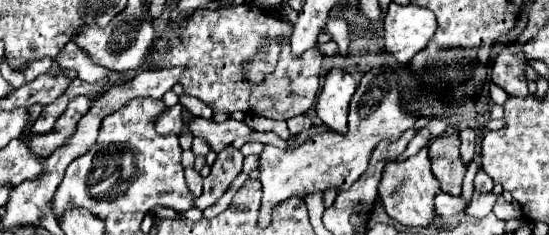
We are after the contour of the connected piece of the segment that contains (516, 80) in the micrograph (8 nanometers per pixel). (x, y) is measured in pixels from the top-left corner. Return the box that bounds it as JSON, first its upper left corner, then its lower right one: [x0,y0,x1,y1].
[490,44,528,95]

